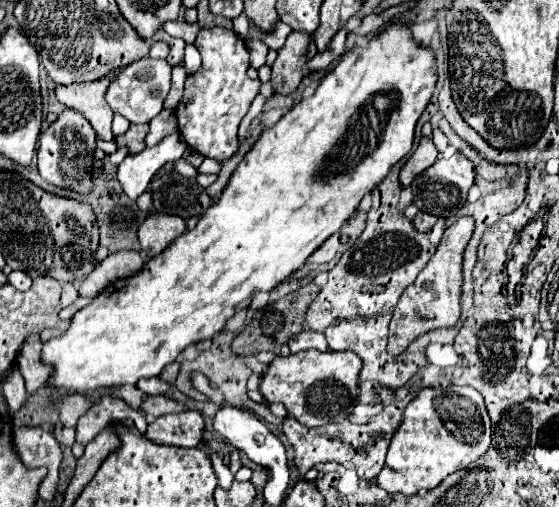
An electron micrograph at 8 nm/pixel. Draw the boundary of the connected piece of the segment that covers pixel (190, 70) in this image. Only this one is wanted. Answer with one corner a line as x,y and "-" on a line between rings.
186,44
184,68
188,75
195,73
202,64
201,54
194,44

